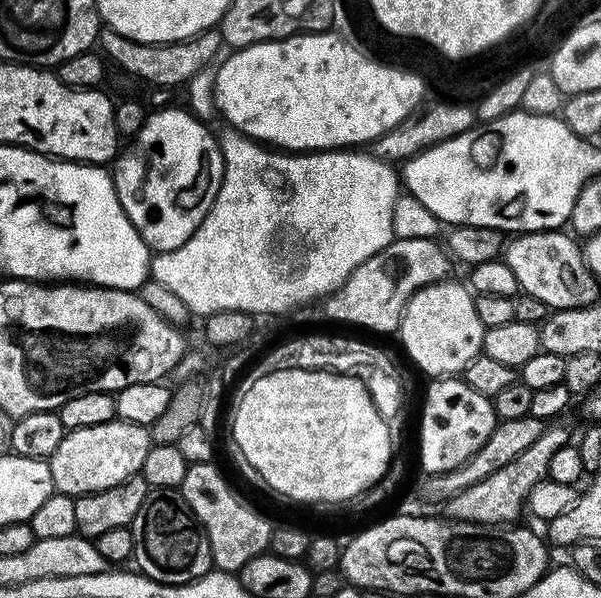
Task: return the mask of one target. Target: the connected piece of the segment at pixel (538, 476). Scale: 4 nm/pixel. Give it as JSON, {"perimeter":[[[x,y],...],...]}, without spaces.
{"perimeter":[[[561,424],[546,425],[545,431],[535,440],[535,444],[530,444],[526,450],[519,452],[511,464],[503,464],[499,472],[491,472],[477,484],[471,484],[463,488],[455,497],[448,499],[444,503],[444,517],[454,522],[478,522],[479,524],[499,524],[500,522],[516,523],[517,518],[526,509],[530,492],[541,482],[549,477],[551,468],[551,456],[559,452],[559,448],[570,445],[569,430]]]}

